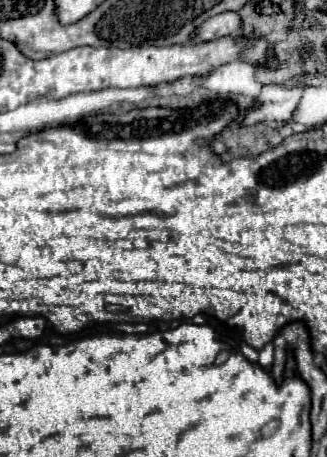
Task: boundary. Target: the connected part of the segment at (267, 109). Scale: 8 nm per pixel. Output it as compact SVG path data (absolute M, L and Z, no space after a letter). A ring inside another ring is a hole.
M279 84L263 86L261 96L257 98L259 104L247 112L243 124L251 126L261 120L277 120L277 122L291 120L295 108L301 102L303 92L305 92L305 86L295 86L295 88L285 88Z

